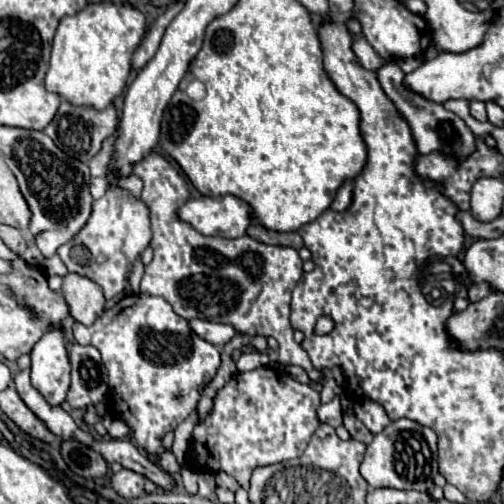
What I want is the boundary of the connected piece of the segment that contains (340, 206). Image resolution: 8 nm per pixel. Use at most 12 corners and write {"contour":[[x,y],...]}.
{"contour":[[346,180],[334,196],[332,210],[342,212],[350,206],[352,182]]}

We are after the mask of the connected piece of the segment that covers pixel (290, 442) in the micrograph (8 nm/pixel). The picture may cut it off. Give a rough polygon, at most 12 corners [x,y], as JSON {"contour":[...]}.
{"contour":[[238,372],[194,428],[188,464],[248,490],[306,450],[320,394]]}

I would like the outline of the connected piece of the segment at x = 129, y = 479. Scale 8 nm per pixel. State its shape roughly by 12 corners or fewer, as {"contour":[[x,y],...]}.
{"contour":[[128,468],[112,474],[112,488],[122,498],[144,492],[146,478]]}

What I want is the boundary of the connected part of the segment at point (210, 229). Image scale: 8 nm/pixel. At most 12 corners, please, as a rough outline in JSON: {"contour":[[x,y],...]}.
{"contour":[[232,194],[192,198],[178,214],[206,236],[238,238],[250,204]]}

